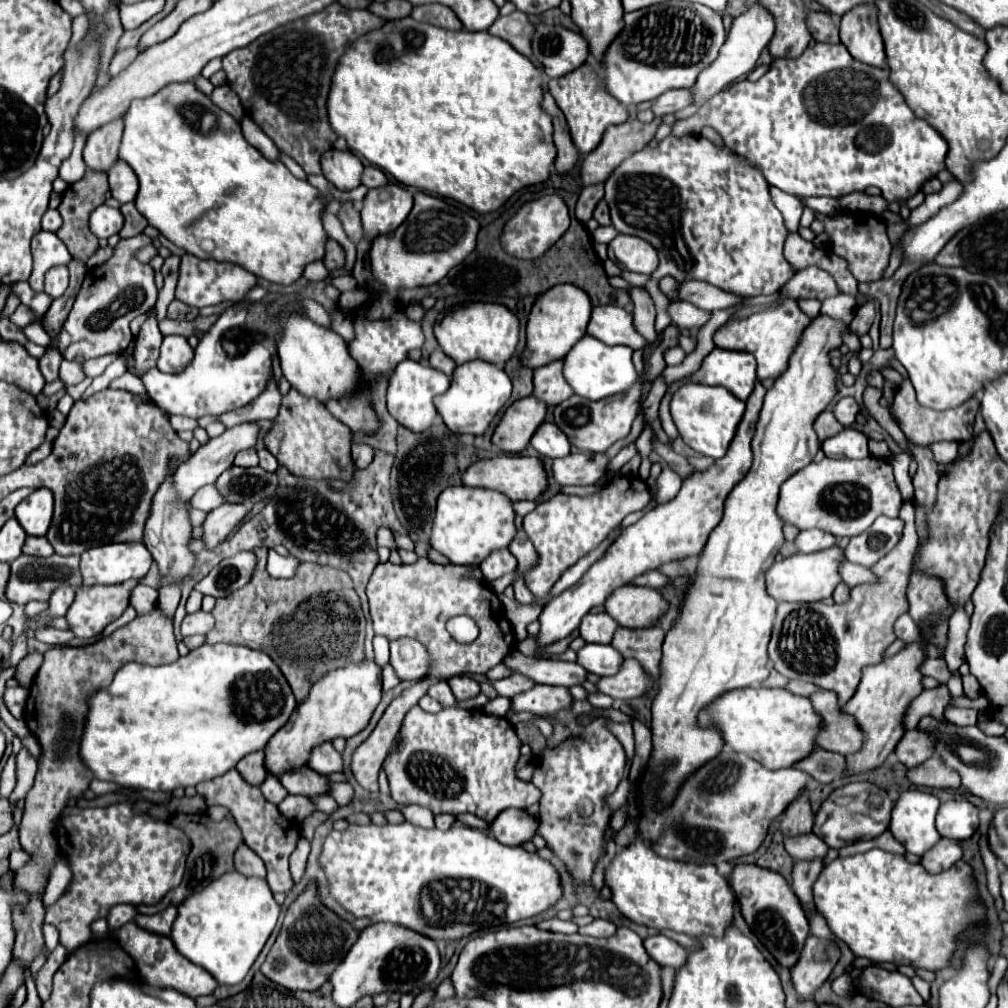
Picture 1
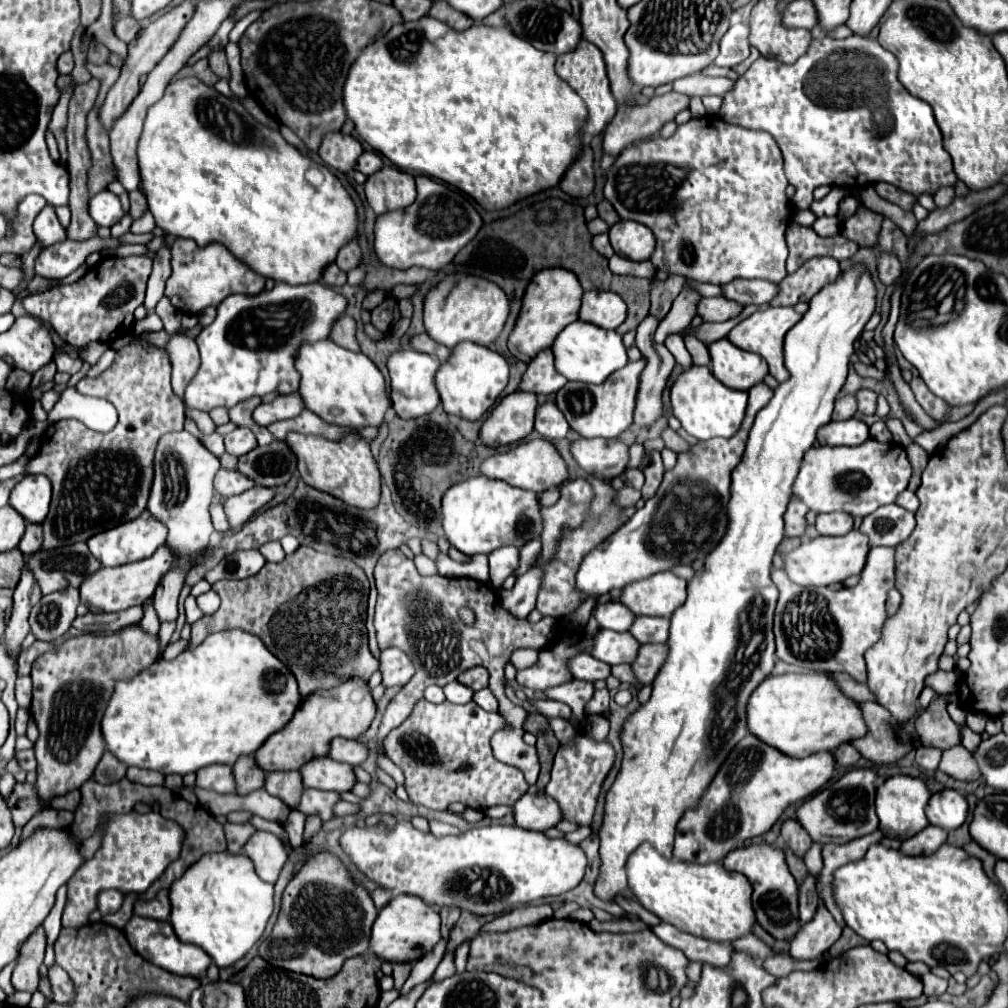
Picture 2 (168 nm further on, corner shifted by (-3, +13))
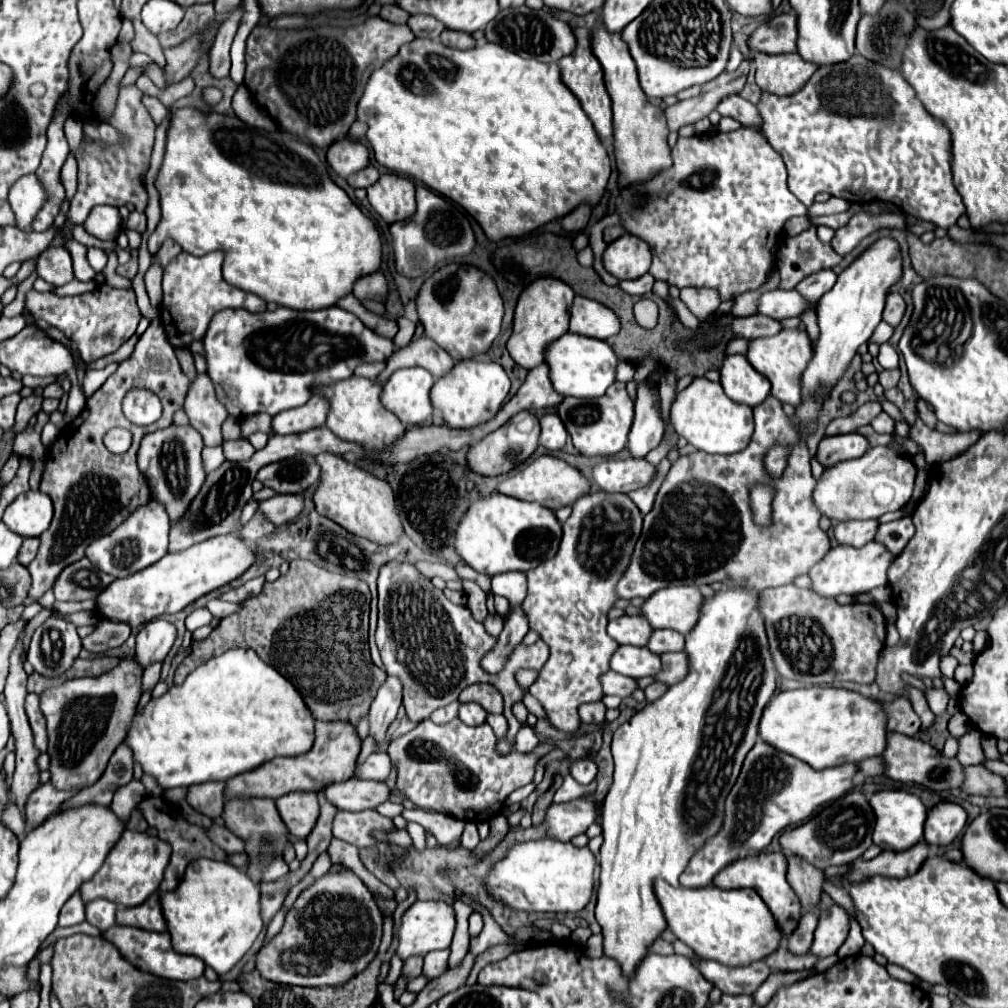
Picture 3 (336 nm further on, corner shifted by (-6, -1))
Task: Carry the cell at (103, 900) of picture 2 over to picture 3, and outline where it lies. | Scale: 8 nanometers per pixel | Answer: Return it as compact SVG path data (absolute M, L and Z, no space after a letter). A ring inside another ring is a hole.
M95 899L85 905L87 921L101 931L107 931L109 927L113 927L117 923L115 913L117 913L117 905L111 901L105 901L105 899Z

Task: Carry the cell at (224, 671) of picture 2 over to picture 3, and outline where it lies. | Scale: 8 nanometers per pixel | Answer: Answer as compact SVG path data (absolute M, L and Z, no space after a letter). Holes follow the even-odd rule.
M229 649L199 665L181 685L173 685L165 695L151 699L135 713L123 743L133 751L133 761L141 765L145 775L155 777L163 789L173 789L205 781L227 781L273 757L301 755L311 749L313 739L313 717L297 689L261 661L253 649Z

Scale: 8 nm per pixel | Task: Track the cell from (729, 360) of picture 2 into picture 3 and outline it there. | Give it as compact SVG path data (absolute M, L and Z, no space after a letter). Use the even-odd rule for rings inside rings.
M727 355L721 365L721 385L727 397L749 407L759 405L771 391L767 377L757 373L745 355Z

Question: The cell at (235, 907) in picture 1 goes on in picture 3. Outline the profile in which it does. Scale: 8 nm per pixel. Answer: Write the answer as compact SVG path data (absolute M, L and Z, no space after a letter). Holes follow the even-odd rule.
M211 859L191 863L183 875L183 883L175 891L161 895L161 907L175 951L203 959L217 975L229 973L263 929L259 899L259 885L235 865Z

